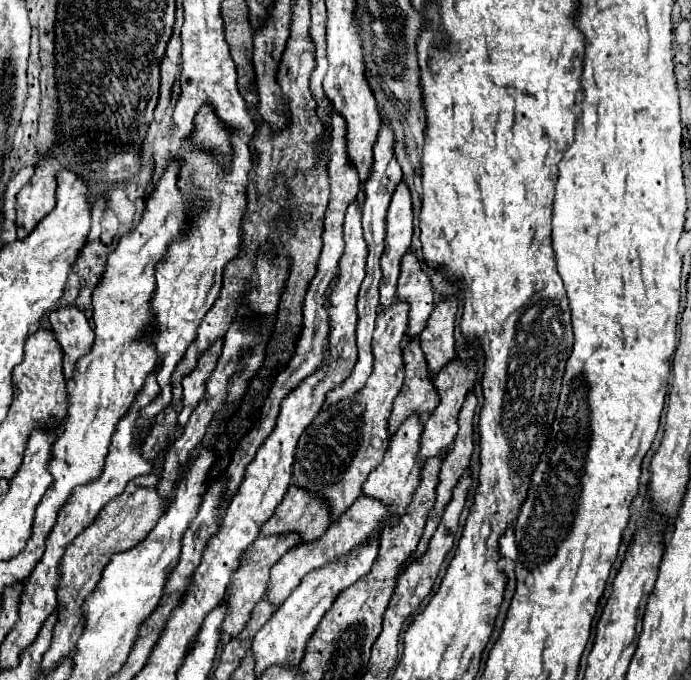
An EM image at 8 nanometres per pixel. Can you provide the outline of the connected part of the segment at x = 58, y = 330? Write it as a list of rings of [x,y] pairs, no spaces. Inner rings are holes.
[[[58,306],[48,314],[50,330],[64,352],[64,376],[72,378],[76,358],[86,354],[94,342],[94,332],[86,316],[76,306]]]

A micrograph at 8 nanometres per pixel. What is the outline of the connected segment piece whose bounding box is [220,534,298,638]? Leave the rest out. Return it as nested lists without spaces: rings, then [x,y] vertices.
[[[282,534],[282,536],[268,536],[268,538],[258,536],[256,542],[252,542],[252,546],[248,546],[248,550],[244,550],[244,554],[240,556],[240,564],[238,564],[236,572],[232,574],[230,584],[226,588],[226,606],[228,606],[228,610],[226,610],[226,618],[224,618],[222,626],[220,626],[220,632],[222,634],[228,634],[230,638],[236,638],[244,630],[244,626],[246,626],[246,622],[250,618],[250,612],[254,610],[256,602],[266,594],[270,568],[290,548],[294,548],[296,544],[298,544],[296,534]]]

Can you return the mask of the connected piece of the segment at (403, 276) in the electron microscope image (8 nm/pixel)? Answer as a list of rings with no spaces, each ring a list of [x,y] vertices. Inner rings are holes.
[[[410,250],[404,256],[402,268],[400,268],[400,280],[398,280],[398,302],[406,302],[410,306],[410,322],[406,338],[418,338],[422,330],[426,328],[426,322],[430,318],[430,312],[434,310],[434,292],[428,274],[422,270],[416,254]]]

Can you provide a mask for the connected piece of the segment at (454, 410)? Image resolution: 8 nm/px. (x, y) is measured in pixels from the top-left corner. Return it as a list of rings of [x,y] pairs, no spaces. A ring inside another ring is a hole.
[[[458,358],[452,360],[448,366],[444,366],[444,370],[440,370],[440,374],[436,374],[434,378],[434,388],[438,392],[440,404],[436,406],[436,410],[432,412],[432,416],[428,416],[428,420],[424,422],[424,432],[422,432],[422,440],[420,440],[420,452],[418,452],[418,460],[426,462],[428,458],[440,456],[444,458],[452,446],[454,446],[454,438],[458,432],[458,412],[464,404],[464,398],[468,392],[474,390],[474,382],[476,382],[476,366],[472,362],[462,364]]]

